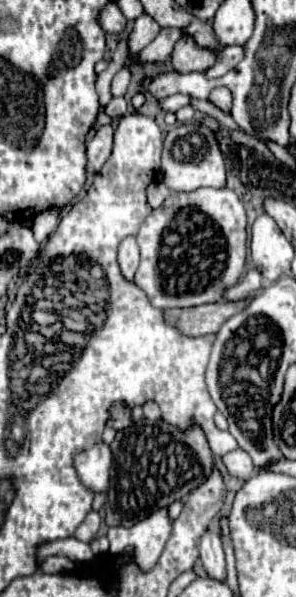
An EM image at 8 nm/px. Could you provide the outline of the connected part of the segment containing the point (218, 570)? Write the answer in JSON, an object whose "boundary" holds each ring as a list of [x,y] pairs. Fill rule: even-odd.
{"boundary":[[[208,531],[202,541],[200,541],[200,559],[204,565],[204,571],[208,573],[208,577],[216,579],[216,581],[226,581],[226,561],[224,561],[224,549],[222,549],[222,541],[216,533]]]}

